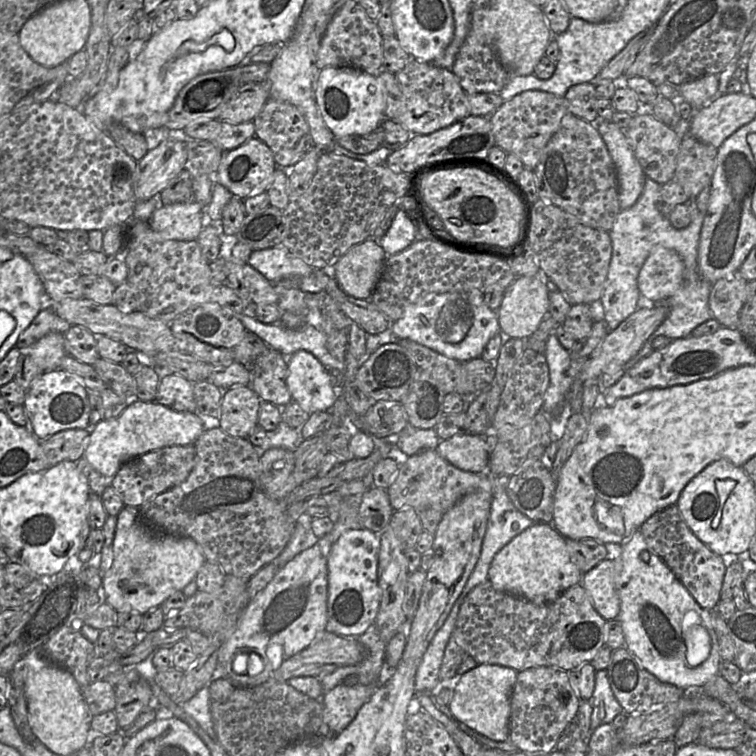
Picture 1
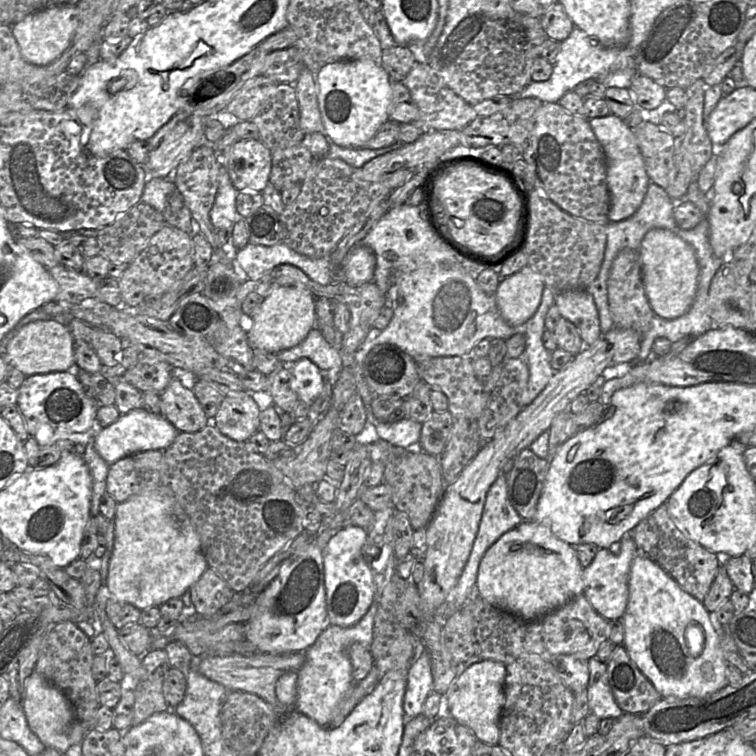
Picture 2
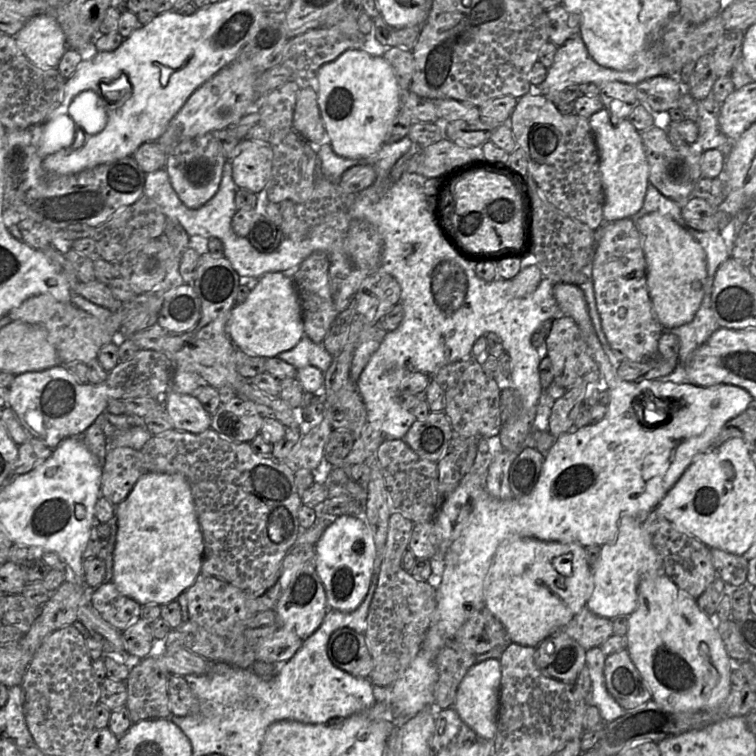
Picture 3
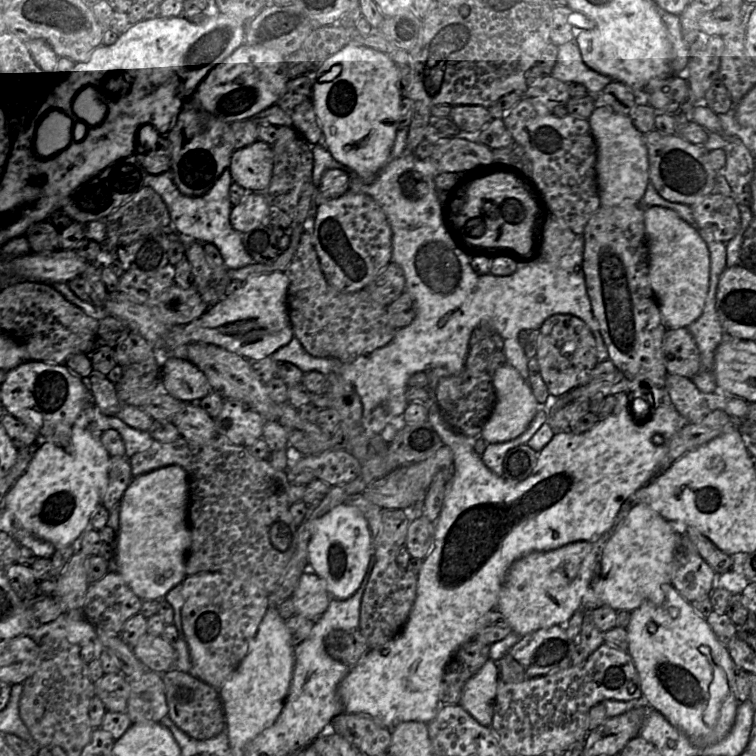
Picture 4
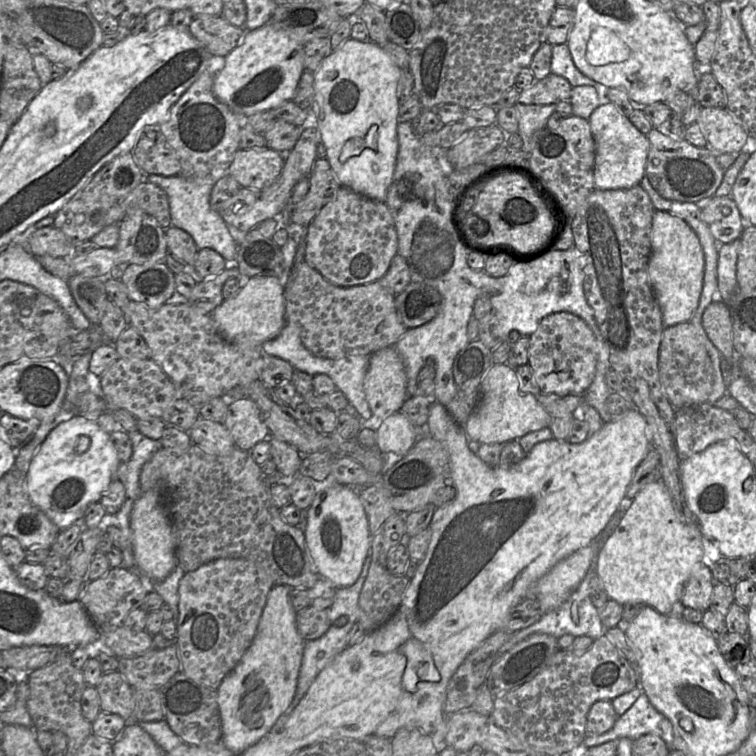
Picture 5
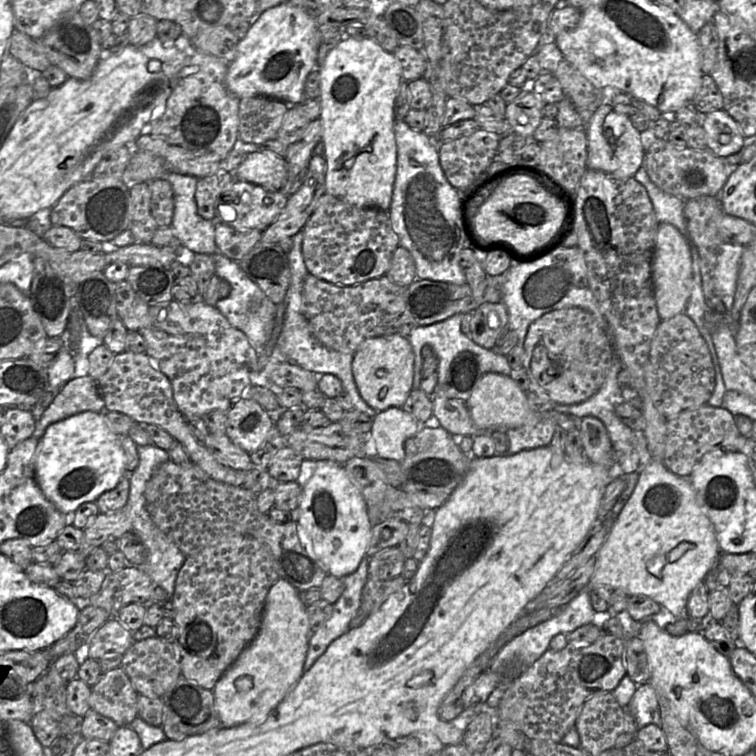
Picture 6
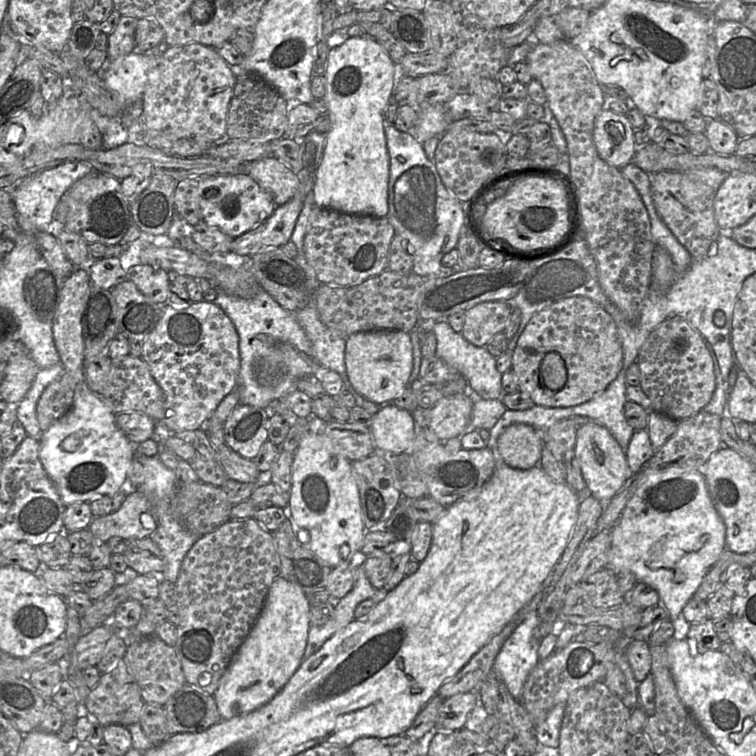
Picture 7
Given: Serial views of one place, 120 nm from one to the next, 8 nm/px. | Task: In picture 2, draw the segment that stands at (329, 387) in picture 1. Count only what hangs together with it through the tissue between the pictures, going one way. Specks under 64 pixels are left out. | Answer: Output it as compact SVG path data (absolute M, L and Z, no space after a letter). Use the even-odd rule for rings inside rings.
M301 358L288 367L290 367L294 390L299 399L312 403L324 388L325 374L308 358Z

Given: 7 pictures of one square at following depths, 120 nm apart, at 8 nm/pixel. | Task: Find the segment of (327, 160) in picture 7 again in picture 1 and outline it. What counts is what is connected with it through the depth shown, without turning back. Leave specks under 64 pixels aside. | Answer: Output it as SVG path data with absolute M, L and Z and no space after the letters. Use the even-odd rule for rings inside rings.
M354 67L321 69L317 74L315 96L323 120L335 138L368 134L385 118L386 101L379 77Z

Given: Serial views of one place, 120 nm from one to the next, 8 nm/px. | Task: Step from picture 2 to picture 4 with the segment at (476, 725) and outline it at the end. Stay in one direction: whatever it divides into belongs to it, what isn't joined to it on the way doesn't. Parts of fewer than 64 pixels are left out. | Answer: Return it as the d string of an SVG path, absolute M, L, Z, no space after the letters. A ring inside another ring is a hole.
M488 661L462 691L460 706L480 725L492 728L498 692L498 665Z

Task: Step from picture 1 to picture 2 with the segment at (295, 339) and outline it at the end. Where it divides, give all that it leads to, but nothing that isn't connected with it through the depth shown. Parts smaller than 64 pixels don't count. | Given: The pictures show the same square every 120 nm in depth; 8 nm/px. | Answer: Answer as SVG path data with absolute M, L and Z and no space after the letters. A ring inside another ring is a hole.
M312 328L305 339L295 347L282 350L276 353L277 358L284 365L292 365L301 358L308 358L325 374L325 381L334 386L342 369L340 354L325 340L317 328Z

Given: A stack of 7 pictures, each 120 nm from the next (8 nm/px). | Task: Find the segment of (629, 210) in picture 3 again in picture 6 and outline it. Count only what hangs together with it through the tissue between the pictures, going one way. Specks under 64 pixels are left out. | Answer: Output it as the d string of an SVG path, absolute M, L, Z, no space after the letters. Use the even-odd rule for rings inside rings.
M610 104L598 106L586 126L587 133L587 167L616 177L634 177L643 166L645 150L640 132L631 123L628 114L615 110Z

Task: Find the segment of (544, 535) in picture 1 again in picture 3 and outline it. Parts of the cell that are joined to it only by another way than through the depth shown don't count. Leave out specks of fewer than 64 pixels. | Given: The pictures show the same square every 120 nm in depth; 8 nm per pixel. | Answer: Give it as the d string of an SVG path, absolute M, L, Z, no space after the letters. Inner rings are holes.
M510 537L497 549L485 579L485 607L503 624L512 642L536 647L562 629L586 606L594 588L586 550L575 543L542 541L532 537Z

